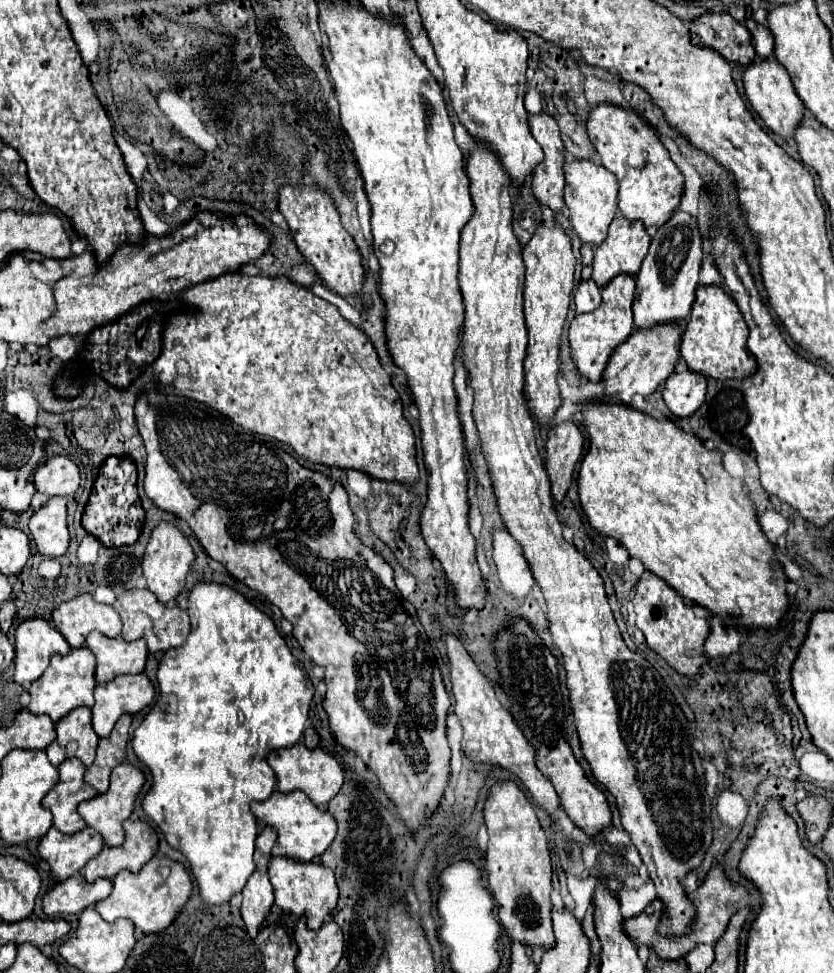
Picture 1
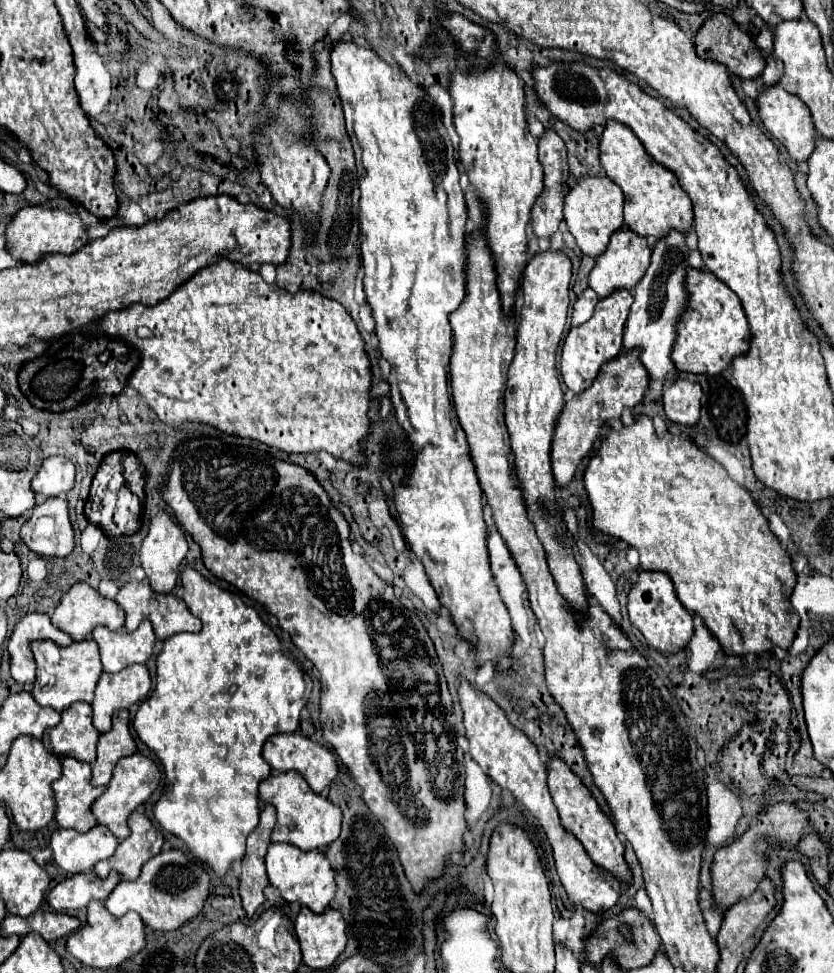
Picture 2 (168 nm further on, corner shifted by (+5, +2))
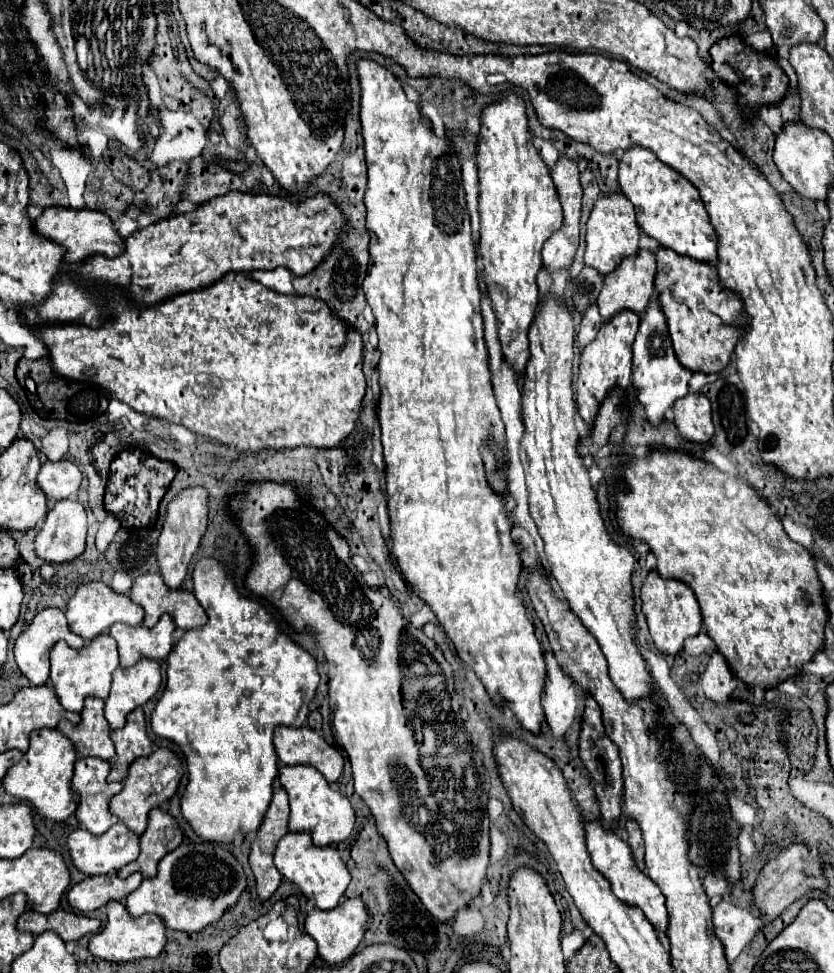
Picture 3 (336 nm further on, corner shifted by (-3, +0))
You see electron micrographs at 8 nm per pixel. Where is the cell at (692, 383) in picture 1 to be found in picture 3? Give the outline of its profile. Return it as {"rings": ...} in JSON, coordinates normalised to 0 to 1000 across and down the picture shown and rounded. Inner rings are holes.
{"rings":[[[823,405],[820,409],[811,411],[808,436],[820,452],[847,456],[856,446],[851,411],[844,405]]]}

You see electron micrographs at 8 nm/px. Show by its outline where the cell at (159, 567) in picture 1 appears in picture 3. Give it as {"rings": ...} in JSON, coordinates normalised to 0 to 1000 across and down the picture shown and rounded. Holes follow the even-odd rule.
{"rings":[[[240,499],[223,502],[201,518],[201,530],[189,553],[189,580],[199,602],[216,604],[225,588],[225,580],[235,569],[240,555],[247,547],[247,541],[249,541],[249,506],[245,502]]]}

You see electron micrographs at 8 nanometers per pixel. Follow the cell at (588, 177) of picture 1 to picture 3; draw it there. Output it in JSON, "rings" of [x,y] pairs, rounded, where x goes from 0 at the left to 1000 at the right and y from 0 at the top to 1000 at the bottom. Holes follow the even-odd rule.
{"rings":[[[748,199],[722,201],[712,210],[710,220],[703,228],[700,271],[712,275],[719,284],[729,284],[731,280],[736,280],[736,275],[741,275],[743,267],[765,261],[765,257],[767,257],[765,245],[767,245],[767,234],[763,230],[763,222],[760,222],[760,214],[758,214],[755,206]]]}

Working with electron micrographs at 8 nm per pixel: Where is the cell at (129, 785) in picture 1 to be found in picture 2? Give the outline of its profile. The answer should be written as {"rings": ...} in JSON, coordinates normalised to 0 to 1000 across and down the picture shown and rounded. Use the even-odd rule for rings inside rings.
{"rings":[[[161,775],[161,777],[141,781],[127,814],[120,820],[115,820],[115,824],[108,830],[115,845],[127,849],[141,863],[149,863],[156,857],[156,851],[151,847],[153,839],[163,832],[163,828],[168,828],[170,824],[175,824],[182,818],[189,804],[192,804],[192,789],[187,787],[185,781],[180,781],[170,775]],[[185,798],[187,798],[187,806],[185,806]]]}

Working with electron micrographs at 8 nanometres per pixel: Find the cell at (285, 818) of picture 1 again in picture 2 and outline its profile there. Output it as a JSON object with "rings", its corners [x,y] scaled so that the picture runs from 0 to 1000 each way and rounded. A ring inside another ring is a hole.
{"rings":[[[329,793],[309,808],[309,820],[314,826],[329,826],[333,835],[333,845],[326,855],[326,865],[353,867],[360,874],[384,874],[400,865],[408,857],[410,835],[393,820],[381,818],[372,812],[357,793]]]}

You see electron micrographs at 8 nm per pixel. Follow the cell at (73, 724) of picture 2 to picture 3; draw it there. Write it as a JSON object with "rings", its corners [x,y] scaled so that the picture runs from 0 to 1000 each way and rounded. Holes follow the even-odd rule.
{"rings":[[[103,717],[96,744],[71,744],[68,749],[91,765],[96,777],[137,779],[137,765],[132,761],[132,746],[125,738],[125,719]]]}

